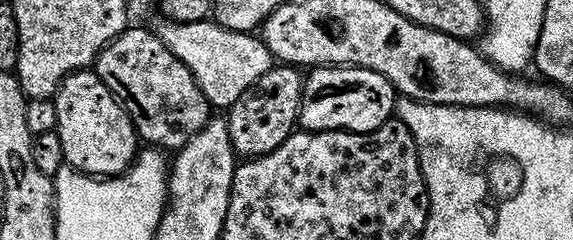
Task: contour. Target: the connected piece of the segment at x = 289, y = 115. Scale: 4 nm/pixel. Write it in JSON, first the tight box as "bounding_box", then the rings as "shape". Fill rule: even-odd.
{"bounding_box":[227,65,305,160],"shape":[[[276,65],[227,112],[230,141],[241,160],[261,159],[274,153],[294,134],[300,122],[305,76],[291,65]]]}

